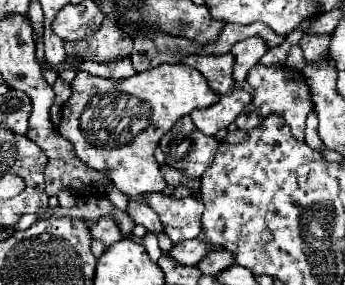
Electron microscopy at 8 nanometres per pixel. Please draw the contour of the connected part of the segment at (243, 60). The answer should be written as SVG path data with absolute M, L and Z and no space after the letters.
M258 35L256 37L248 37L248 39L244 39L244 41L240 41L240 43L236 43L232 47L232 53L236 57L234 75L236 75L238 83L244 83L248 69L252 69L266 51L268 51L268 45Z

